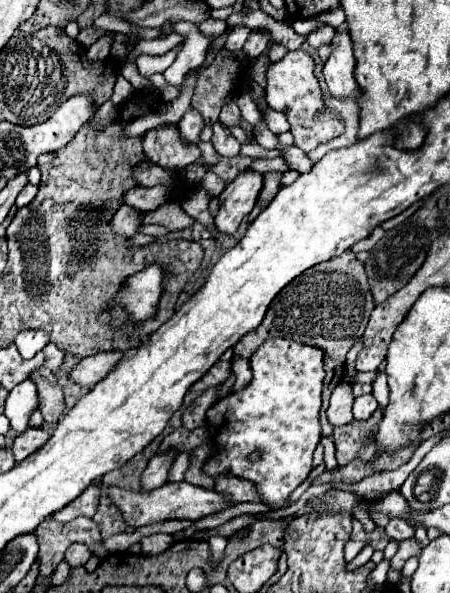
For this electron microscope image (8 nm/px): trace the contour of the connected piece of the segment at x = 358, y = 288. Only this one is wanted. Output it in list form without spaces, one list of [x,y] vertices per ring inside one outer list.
[[[346,250],[342,256],[334,260],[316,264],[314,268],[310,268],[310,272],[302,272],[302,276],[296,276],[286,288],[282,288],[282,292],[278,292],[278,296],[272,300],[262,324],[254,332],[242,336],[242,340],[234,346],[234,356],[250,358],[254,348],[258,348],[258,344],[274,336],[292,338],[296,342],[322,348],[326,354],[326,378],[324,378],[324,392],[322,392],[320,422],[322,422],[324,436],[330,438],[334,426],[326,420],[328,400],[332,390],[342,382],[346,354],[356,344],[356,340],[362,338],[372,310],[374,310],[374,300],[366,280],[364,264],[356,260],[352,250]]]

